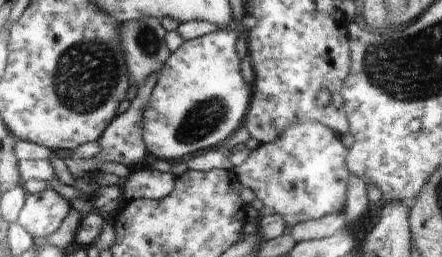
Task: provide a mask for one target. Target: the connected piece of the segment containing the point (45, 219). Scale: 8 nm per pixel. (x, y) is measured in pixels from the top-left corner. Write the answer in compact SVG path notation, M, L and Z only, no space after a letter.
M51 188L27 194L17 222L35 241L43 241L60 227L68 213L68 201Z

